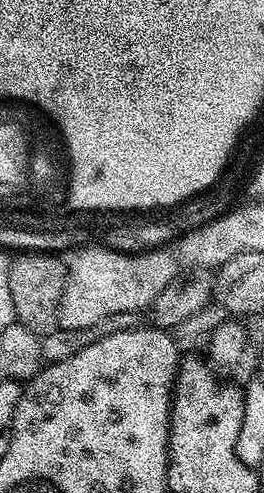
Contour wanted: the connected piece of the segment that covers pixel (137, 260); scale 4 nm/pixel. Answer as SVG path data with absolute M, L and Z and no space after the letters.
M82 247L74 254L74 262L69 262L66 271L66 286L60 299L58 308L58 324L64 329L79 329L80 327L92 327L92 323L100 323L108 319L108 315L116 315L120 311L146 311L153 306L156 295L168 287L179 276L180 261L169 248L159 247L149 251L136 253L119 253L116 249L103 247Z

